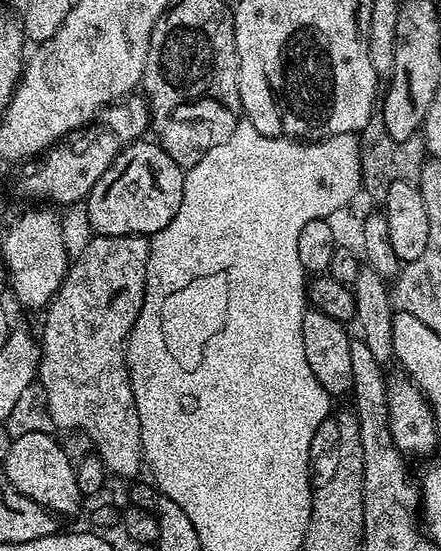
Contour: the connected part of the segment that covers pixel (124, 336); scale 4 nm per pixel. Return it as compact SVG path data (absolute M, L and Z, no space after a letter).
M125 234L124 236L94 236L91 242L82 250L79 258L75 257L70 263L70 269L66 272L66 278L60 284L60 288L54 293L54 299L45 307L46 323L42 326L42 338L40 334L40 357L38 359L37 385L42 385L42 394L46 397L46 414L62 430L83 430L90 437L93 453L106 466L111 475L125 480L134 480L143 473L144 459L142 457L142 437L140 436L140 416L136 412L136 400L130 383L130 369L126 363L126 341L130 338L132 328L136 324L136 316L140 316L140 308L146 291L146 273L148 272L148 256L150 255L150 243L143 235Z

